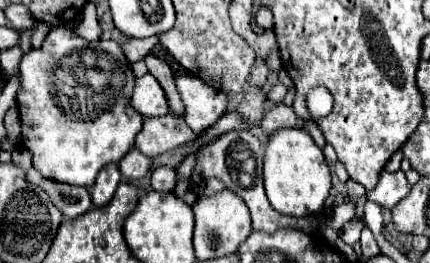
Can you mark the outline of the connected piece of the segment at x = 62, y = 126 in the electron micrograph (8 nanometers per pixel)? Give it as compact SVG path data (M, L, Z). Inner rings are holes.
M68 27L52 29L48 33L48 37L44 39L44 45L40 49L34 49L34 51L22 55L20 71L22 71L22 89L18 93L18 111L20 111L22 145L32 151L34 167L44 177L54 179L54 181L72 183L72 185L92 187L96 181L96 175L100 173L100 169L104 165L118 163L134 147L134 139L136 139L138 131L142 129L142 115L136 113L136 109L132 109L132 103L130 103L136 77L134 77L132 67L130 67L128 59L124 57L122 49L114 41L88 43L86 39L76 35ZM74 51L88 55L88 57L86 55L80 57L84 65L94 65L96 71L108 75L106 87L102 87L100 91L90 87L86 83L86 75L84 75L86 71L64 73L62 69L56 69L56 59L72 55ZM64 85L70 85L74 95L64 95Z

